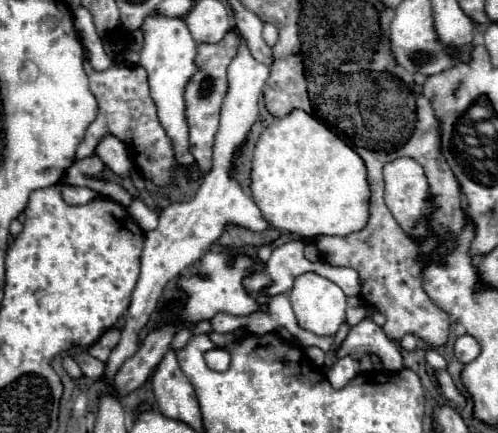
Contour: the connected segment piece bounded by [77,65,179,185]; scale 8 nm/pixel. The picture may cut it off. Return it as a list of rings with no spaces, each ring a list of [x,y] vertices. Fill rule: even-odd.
[[[87,65],[85,71],[89,77],[91,93],[99,101],[99,117],[87,127],[87,133],[77,149],[77,159],[91,157],[95,151],[95,141],[99,141],[99,137],[103,137],[103,133],[115,133],[115,137],[119,137],[127,147],[133,149],[135,163],[145,177],[151,177],[151,181],[155,185],[169,185],[171,169],[179,167],[179,165],[177,165],[175,153],[171,149],[171,141],[165,135],[165,131],[157,119],[155,103],[149,95],[147,71],[139,65],[125,65],[125,67],[113,65],[111,69],[101,71],[101,73],[93,71],[93,67]]]

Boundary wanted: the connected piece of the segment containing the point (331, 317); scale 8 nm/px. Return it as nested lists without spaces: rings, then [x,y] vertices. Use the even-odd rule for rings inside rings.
[[[303,273],[303,275],[295,277],[293,289],[289,291],[289,299],[291,299],[299,325],[319,337],[335,335],[339,325],[345,321],[345,303],[347,303],[345,293],[341,291],[339,285],[335,285],[333,281],[329,281],[317,273]]]

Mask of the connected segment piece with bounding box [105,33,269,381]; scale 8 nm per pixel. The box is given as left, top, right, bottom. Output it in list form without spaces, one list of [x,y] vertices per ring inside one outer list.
[[[239,33],[239,37],[241,37],[241,41],[237,47],[237,55],[233,57],[233,61],[227,69],[229,89],[227,89],[225,101],[221,105],[221,121],[219,121],[219,129],[215,133],[213,165],[205,173],[197,195],[187,203],[175,203],[175,205],[165,207],[161,211],[157,229],[145,233],[145,247],[141,253],[141,275],[135,285],[131,305],[127,309],[125,327],[121,329],[121,339],[105,363],[105,379],[107,381],[113,381],[115,373],[125,363],[125,359],[129,359],[139,349],[139,331],[147,325],[151,313],[157,309],[163,287],[173,277],[179,277],[179,273],[189,269],[195,261],[199,261],[203,251],[207,251],[219,239],[219,235],[225,231],[227,225],[233,223],[239,227],[247,227],[251,231],[265,231],[269,227],[269,223],[263,219],[259,207],[251,201],[251,197],[245,193],[245,189],[233,175],[235,161],[243,153],[243,145],[251,133],[253,123],[257,121],[259,95],[261,95],[263,85],[269,77],[269,67],[255,61],[251,57],[251,51],[245,45],[245,39],[241,33]]]

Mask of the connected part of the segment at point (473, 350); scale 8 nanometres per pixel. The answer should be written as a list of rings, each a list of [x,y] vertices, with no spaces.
[[[463,335],[455,341],[455,357],[461,363],[471,363],[479,355],[479,351],[481,351],[481,347],[471,335]]]

